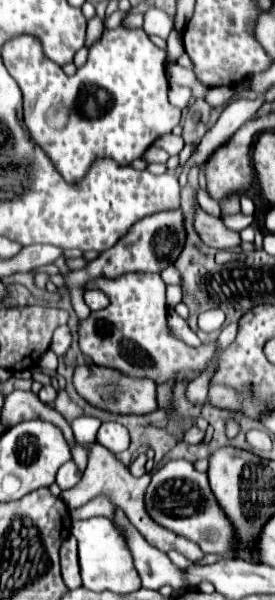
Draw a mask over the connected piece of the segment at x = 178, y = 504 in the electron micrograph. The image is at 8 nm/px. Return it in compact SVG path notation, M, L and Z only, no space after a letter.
M176 459L162 465L154 475L152 483L146 489L146 505L152 513L152 519L164 525L166 529L184 535L200 545L204 553L222 553L232 549L232 529L228 529L228 521L224 521L224 513L216 505L212 491L208 487L206 473L196 471L190 461Z

